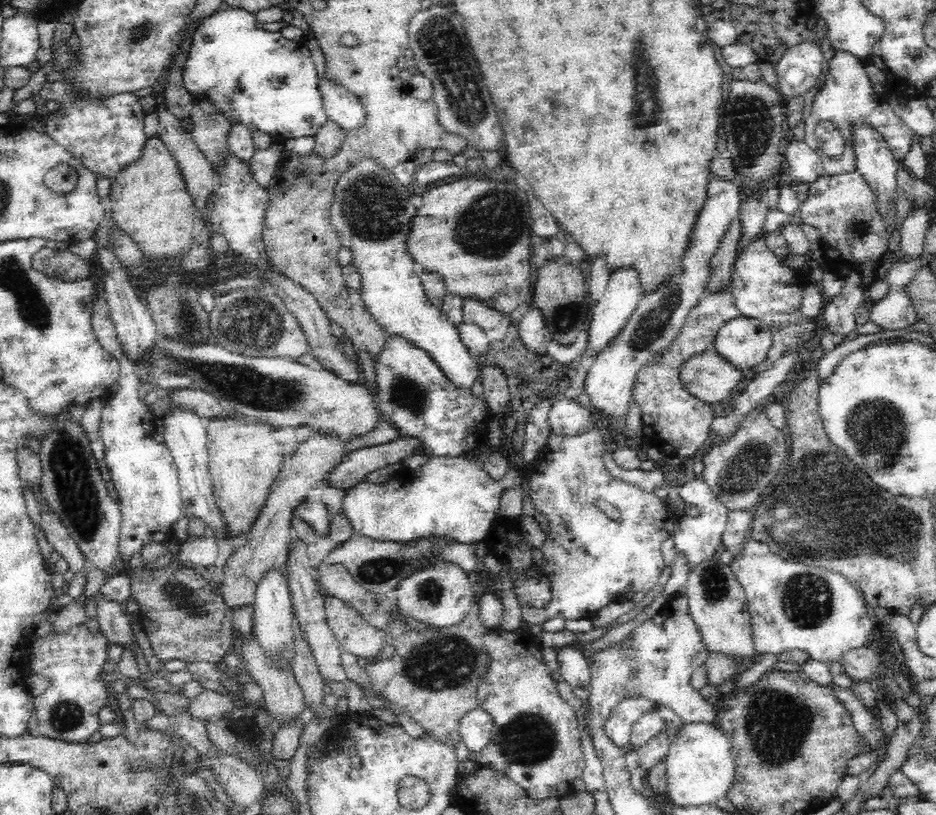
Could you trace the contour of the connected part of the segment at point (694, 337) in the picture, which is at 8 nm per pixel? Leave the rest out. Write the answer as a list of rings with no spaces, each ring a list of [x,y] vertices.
[[[729,286],[726,292],[708,294],[692,308],[673,339],[660,350],[659,354],[636,371],[631,393],[634,404],[640,408],[643,422],[642,440],[646,444],[662,452],[688,459],[708,448],[715,440],[711,424],[719,413],[714,412],[710,403],[698,399],[688,391],[684,385],[682,372],[692,358],[714,351],[720,328],[729,320],[740,316],[733,303]]]

